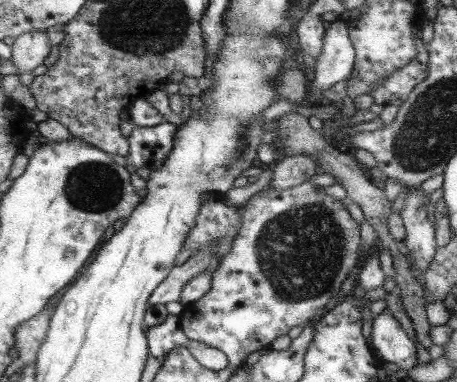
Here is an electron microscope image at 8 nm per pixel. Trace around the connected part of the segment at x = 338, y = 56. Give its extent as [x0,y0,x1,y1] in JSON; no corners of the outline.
[307,18,354,106]

